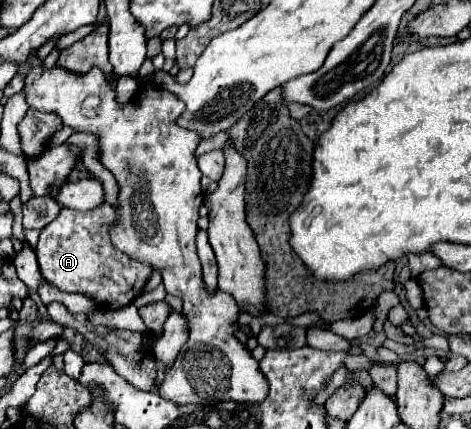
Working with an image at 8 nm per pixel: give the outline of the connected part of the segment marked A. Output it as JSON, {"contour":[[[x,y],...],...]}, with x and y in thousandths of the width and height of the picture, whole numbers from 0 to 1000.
{"contour":[[[227,471],[185,494],[130,485],[125,503],[87,536],[83,564],[74,573],[91,648],[134,681],[193,685],[231,718],[257,718],[282,704],[282,667],[291,695],[304,681],[325,629],[321,620],[287,611],[270,592],[236,573],[231,522],[240,513],[244,494]]]}

